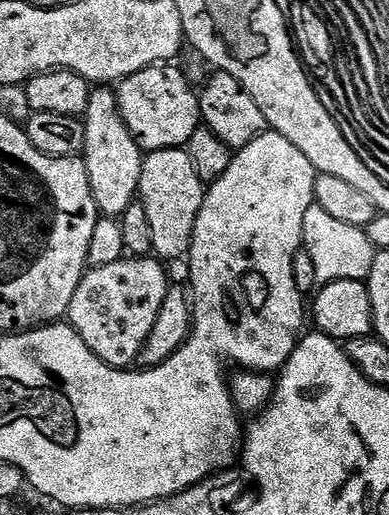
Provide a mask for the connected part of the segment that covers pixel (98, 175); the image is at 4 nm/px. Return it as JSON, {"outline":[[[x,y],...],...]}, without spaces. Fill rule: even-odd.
{"outline":[[[99,85],[89,97],[86,115],[82,116],[84,145],[81,152],[89,173],[89,185],[93,189],[93,201],[100,216],[121,217],[131,203],[136,202],[139,182],[143,172],[144,152],[129,133],[119,112],[119,96],[110,86]]]}

